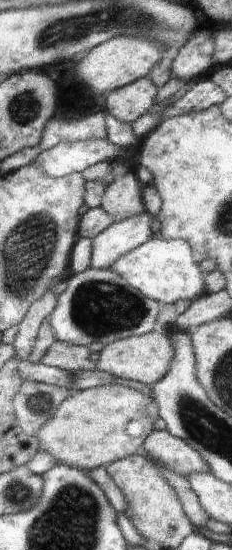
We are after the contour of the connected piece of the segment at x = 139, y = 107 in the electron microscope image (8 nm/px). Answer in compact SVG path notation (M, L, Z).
M138 79L137 82L127 84L118 90L113 90L104 97L106 113L116 117L120 122L136 121L140 115L148 113L156 99L156 87L152 80Z

